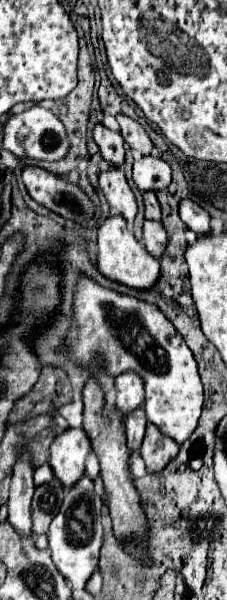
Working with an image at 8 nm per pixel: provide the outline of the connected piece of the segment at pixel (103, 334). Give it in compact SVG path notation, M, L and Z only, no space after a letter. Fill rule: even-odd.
M81 276L75 294L75 320L69 332L69 348L63 348L65 354L71 352L75 360L81 360L85 366L99 354L105 358L105 370L115 378L121 372L133 370L145 380L145 412L149 422L153 422L165 436L173 438L177 444L183 444L191 432L197 428L197 420L203 408L203 384L197 374L197 362L187 348L183 336L179 336L169 320L163 320L163 314L151 304L123 296L109 288L101 288L91 278ZM139 324L151 340L139 344L133 336L131 344L123 344L123 332L131 334L131 326Z

